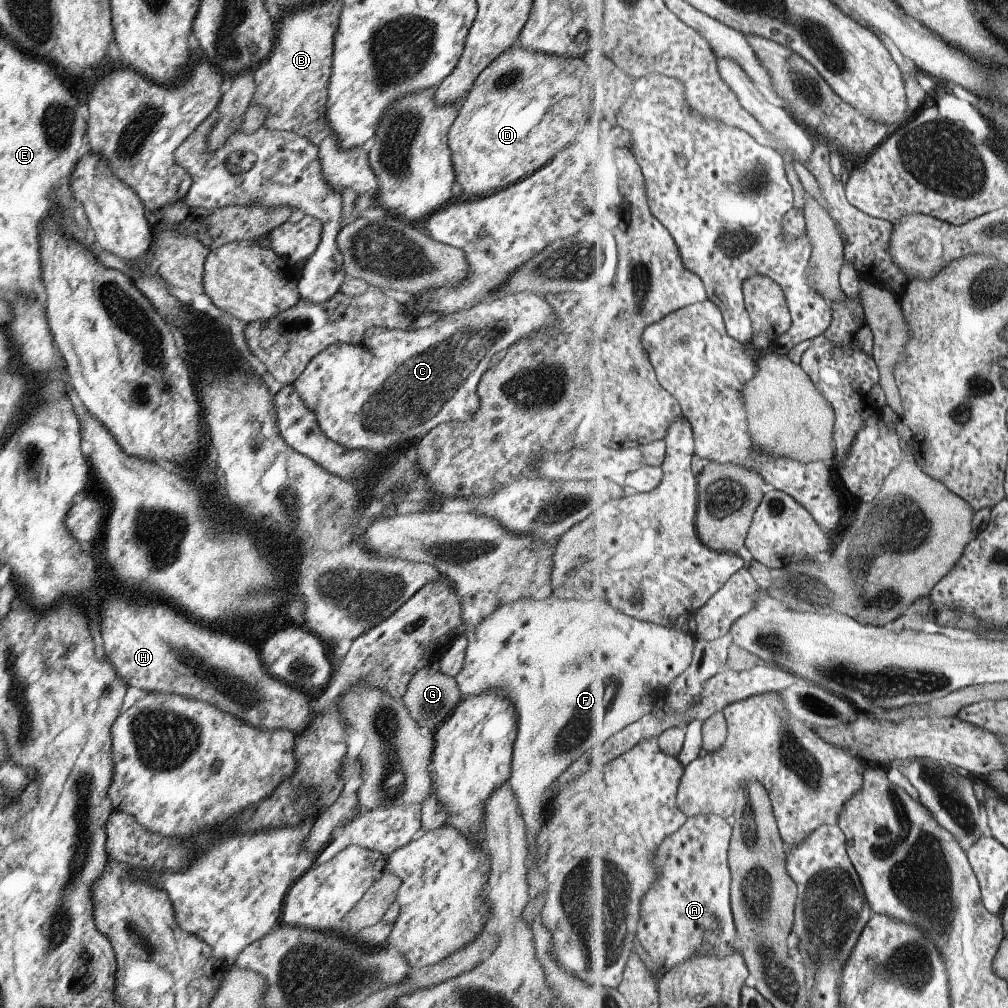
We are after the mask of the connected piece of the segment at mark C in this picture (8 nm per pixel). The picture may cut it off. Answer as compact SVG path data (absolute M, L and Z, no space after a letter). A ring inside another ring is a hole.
M531 291L503 293L491 301L483 301L473 305L471 308L457 311L451 315L445 315L422 329L383 330L383 332L374 332L371 336L364 338L364 341L362 338L359 338L359 340L352 341L351 343L330 344L309 360L307 366L305 366L301 374L291 384L302 398L302 403L305 403L305 406L315 413L318 430L333 442L340 444L346 449L371 449L376 450L377 453L401 449L408 445L410 441L425 436L425 433L435 428L438 424L468 419L476 411L478 403L476 386L480 376L487 369L489 357L500 350L506 350L511 343L532 335L533 331L542 331L545 325L550 325L551 321L552 310L549 308L547 302L537 293Z

